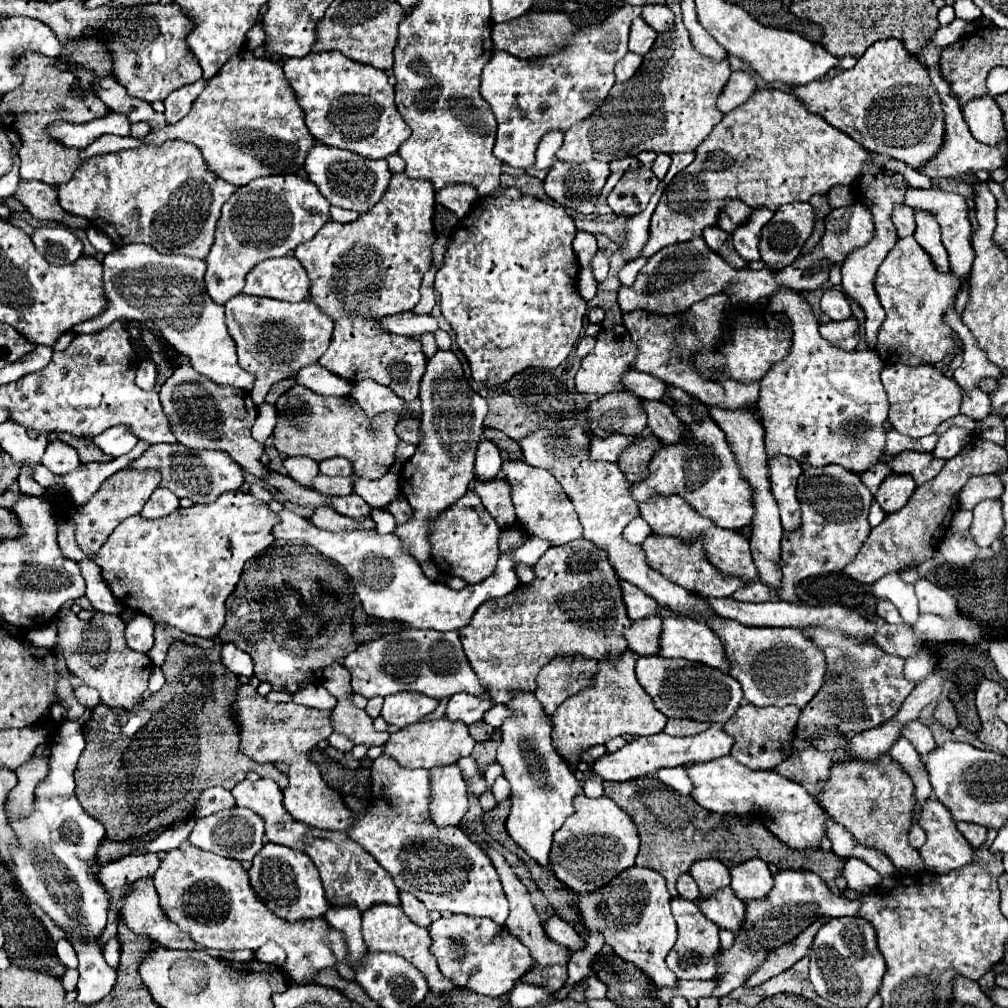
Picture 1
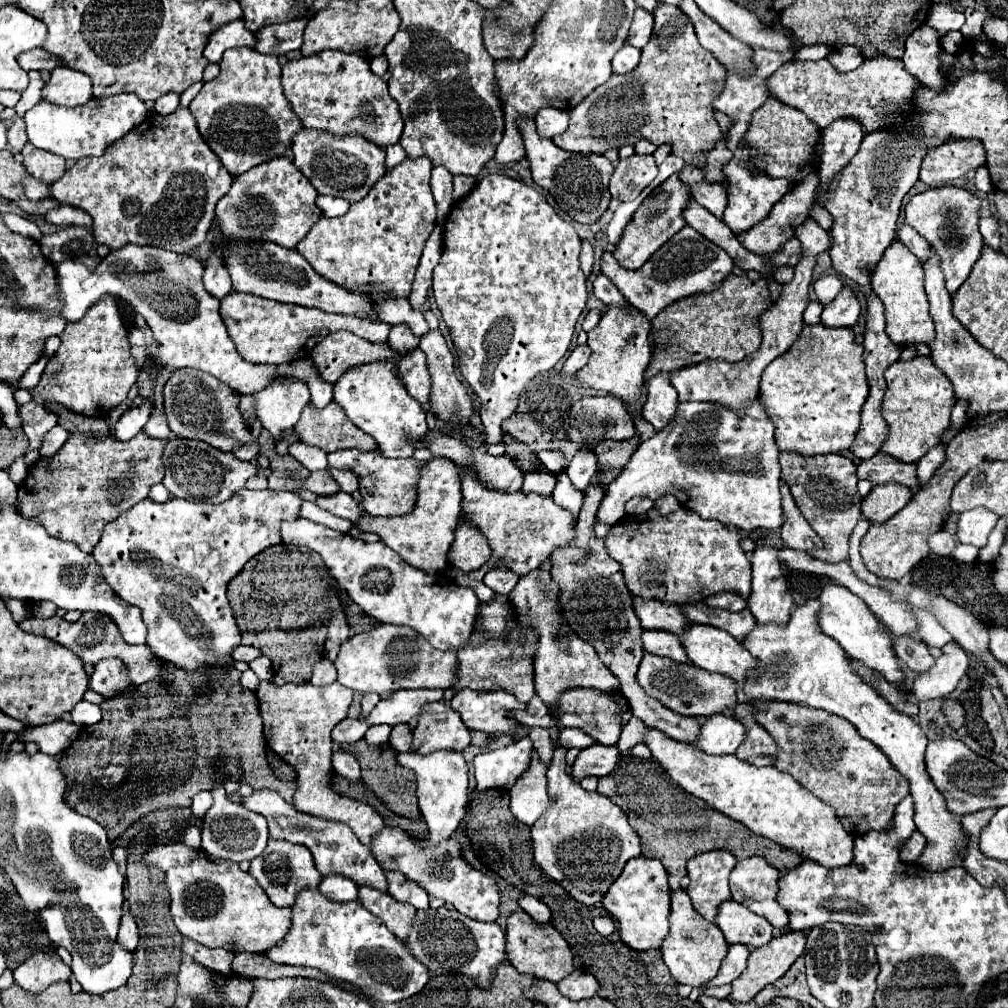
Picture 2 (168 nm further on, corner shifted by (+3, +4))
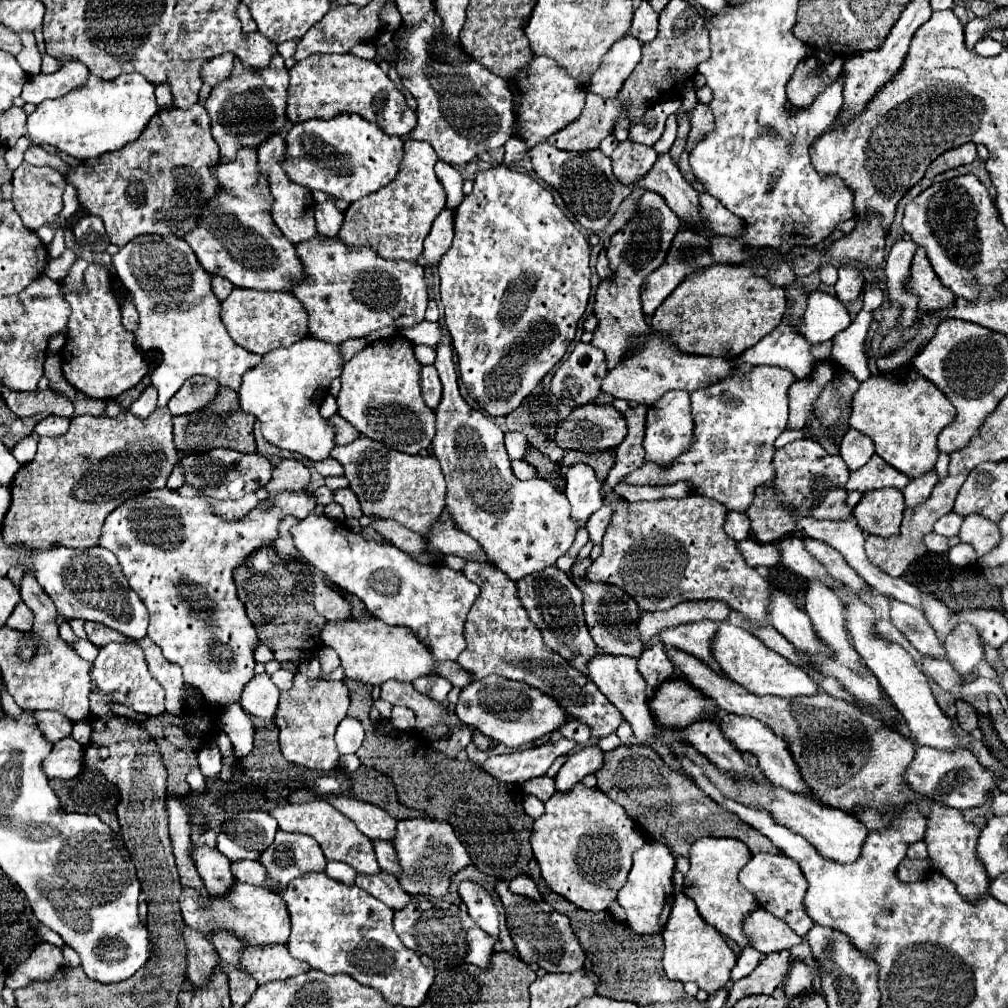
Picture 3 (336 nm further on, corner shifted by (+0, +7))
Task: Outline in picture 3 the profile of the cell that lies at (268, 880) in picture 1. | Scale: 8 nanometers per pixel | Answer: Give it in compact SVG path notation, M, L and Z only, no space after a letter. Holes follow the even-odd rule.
M278 830L274 842L260 856L260 864L266 868L266 878L270 882L278 882L284 890L294 878L308 872L322 872L326 858L314 838Z

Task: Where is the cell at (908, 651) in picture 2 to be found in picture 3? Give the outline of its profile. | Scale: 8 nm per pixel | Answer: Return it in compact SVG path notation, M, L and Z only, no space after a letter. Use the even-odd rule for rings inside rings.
M924 656L920 662L920 670L932 678L938 686L942 686L946 692L950 692L954 686L962 684L962 678L950 668L948 660L934 658L934 656Z

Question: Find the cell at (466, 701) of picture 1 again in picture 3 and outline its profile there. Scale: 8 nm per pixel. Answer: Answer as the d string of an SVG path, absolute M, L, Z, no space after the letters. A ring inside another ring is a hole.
M488 676L462 688L456 704L456 716L470 728L480 730L508 748L518 748L526 742L542 738L544 734L556 732L558 726L566 722L566 712L562 712L562 708L558 708L550 696L530 688L528 684L518 684L500 676Z

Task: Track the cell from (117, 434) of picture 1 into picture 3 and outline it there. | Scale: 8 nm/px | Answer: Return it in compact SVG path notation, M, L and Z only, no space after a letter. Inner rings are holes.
M148 386L142 392L142 396L136 402L132 402L132 406L128 410L130 410L130 414L134 414L140 420L150 416L156 410L156 392L154 392L154 386Z

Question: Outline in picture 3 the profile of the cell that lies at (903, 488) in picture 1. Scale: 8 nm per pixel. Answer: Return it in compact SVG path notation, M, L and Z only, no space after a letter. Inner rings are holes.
M880 488L864 492L862 500L854 506L854 520L862 530L888 538L898 534L904 510L906 502L902 490Z

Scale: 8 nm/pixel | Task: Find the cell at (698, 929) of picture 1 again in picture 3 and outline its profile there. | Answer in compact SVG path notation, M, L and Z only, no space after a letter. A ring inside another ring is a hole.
M678 892L672 904L672 912L668 916L668 924L662 932L664 938L664 970L670 980L680 982L696 982L708 994L728 986L730 970L736 964L736 954L726 944L716 928L706 924L698 914L694 900L690 900L684 892Z

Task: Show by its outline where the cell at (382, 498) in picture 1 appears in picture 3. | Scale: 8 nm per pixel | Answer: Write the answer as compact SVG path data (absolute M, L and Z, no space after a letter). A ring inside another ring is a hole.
M328 458L328 460L322 460L322 462L314 462L314 468L322 476L344 476L342 464L338 464L338 460L334 460L334 458Z

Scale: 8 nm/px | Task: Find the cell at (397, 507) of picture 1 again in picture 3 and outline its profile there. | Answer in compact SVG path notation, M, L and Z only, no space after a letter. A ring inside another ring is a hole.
M366 436L356 438L352 444L336 446L330 456L344 466L346 478L350 480L350 490L358 496L366 516L392 518L418 534L426 534L444 510L446 482L436 456L410 456L390 450Z

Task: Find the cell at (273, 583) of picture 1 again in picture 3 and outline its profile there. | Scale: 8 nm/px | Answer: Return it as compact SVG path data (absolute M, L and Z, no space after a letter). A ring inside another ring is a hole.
M270 546L254 550L242 566L234 570L234 584L238 596L246 606L246 614L256 628L262 644L266 644L278 662L300 664L304 658L312 656L314 650L324 648L320 632L326 626L314 610L314 582L312 566L304 560L284 560Z

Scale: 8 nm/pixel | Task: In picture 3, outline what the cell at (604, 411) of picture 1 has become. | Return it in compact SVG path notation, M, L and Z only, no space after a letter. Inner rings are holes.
M584 404L570 412L564 424L558 428L554 440L558 446L566 450L582 450L582 452L598 452L608 448L618 448L618 444L626 438L628 428L622 414L612 404Z

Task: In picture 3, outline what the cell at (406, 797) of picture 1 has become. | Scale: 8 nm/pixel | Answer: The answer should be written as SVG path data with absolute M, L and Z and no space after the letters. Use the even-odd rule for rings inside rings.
M464 880L458 884L458 894L468 908L468 914L474 922L488 934L498 936L498 910L494 906L492 896L478 884Z

